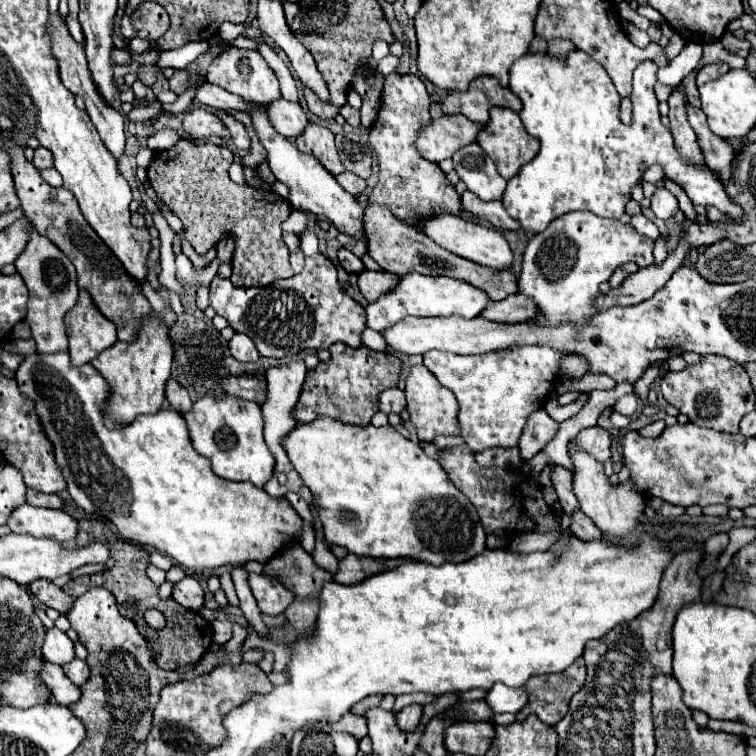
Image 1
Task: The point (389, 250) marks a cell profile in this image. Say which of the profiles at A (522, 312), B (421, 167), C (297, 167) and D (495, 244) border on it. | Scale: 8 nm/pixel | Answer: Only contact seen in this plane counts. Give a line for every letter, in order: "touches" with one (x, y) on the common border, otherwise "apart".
A: touches (503, 298)
B: touches (396, 217)
C: touches (362, 222)
D: touches (462, 256)

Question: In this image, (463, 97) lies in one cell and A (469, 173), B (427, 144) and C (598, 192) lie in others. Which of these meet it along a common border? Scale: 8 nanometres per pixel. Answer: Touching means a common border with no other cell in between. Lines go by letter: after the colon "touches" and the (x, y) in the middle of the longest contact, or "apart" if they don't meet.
A: apart
B: touches (465, 116)
C: touches (517, 96)

